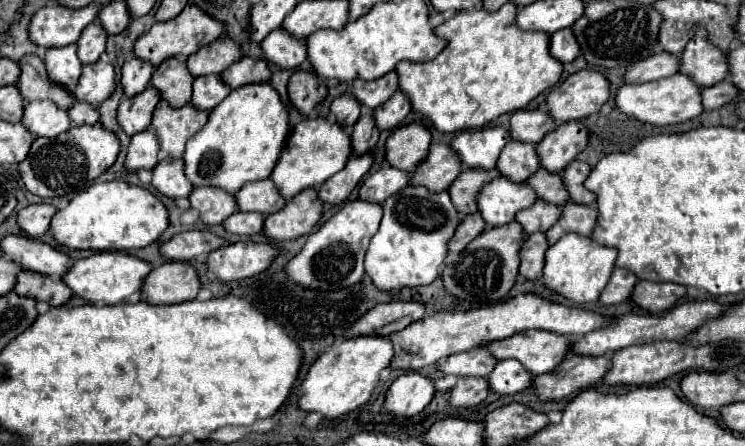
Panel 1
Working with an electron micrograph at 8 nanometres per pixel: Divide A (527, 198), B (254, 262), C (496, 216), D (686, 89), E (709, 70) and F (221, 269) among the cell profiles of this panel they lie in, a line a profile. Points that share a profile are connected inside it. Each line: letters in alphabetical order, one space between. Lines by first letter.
A C
B F
D
E

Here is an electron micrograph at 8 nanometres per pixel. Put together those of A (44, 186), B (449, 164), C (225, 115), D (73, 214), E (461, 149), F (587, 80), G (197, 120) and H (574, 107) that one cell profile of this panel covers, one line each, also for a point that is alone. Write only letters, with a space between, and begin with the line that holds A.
A
B
C
D
E
F H
G

